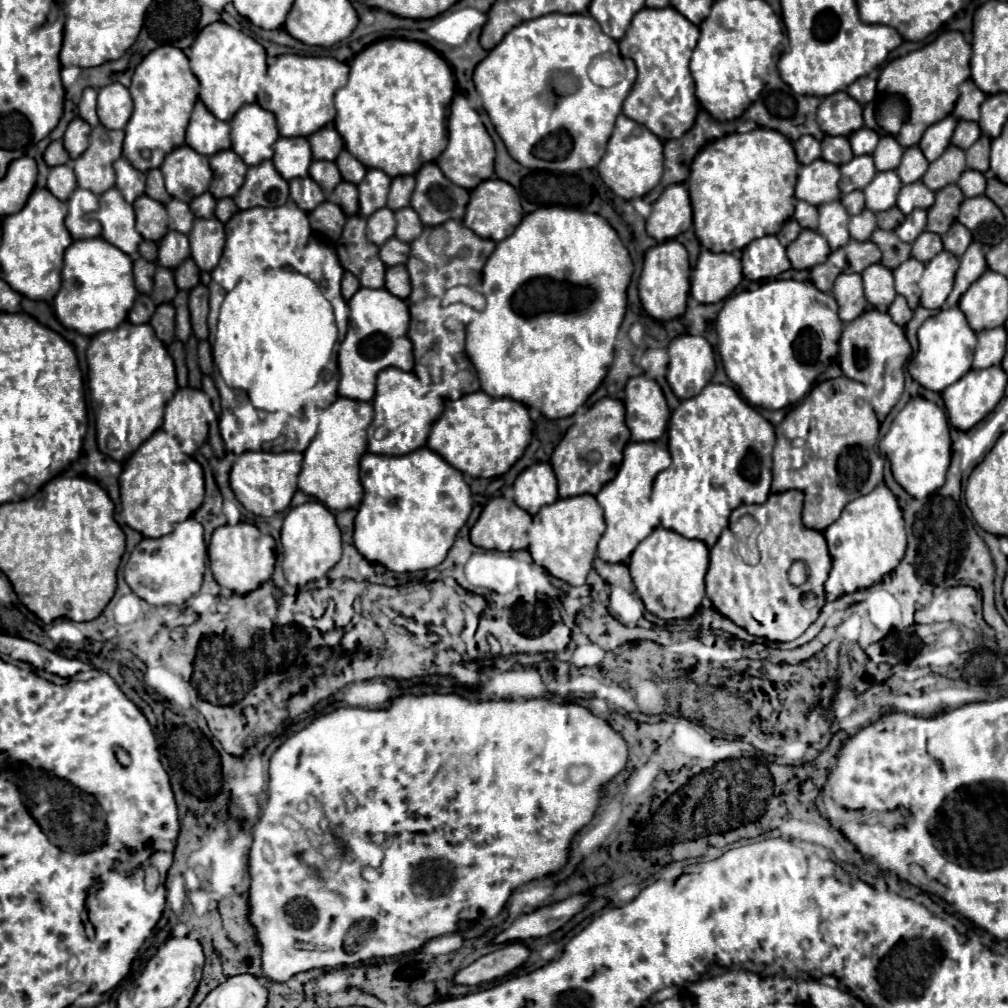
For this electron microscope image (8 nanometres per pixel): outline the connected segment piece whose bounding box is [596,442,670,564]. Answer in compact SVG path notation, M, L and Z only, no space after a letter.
M628 442L624 448L624 460L618 468L614 480L604 484L596 494L598 504L604 510L606 532L598 542L598 556L604 562L628 562L628 556L634 548L658 526L650 512L650 492L656 474L670 466L670 456L666 448L660 448L656 442Z

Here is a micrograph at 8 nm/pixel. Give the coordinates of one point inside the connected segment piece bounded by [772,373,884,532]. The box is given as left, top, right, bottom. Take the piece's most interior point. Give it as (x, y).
(836, 414)

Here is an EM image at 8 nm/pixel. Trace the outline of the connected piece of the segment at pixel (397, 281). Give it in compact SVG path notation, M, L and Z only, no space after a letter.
M398 264L398 266L390 266L386 270L386 286L384 286L390 294L406 300L410 296L410 278L408 278L408 270L406 266Z

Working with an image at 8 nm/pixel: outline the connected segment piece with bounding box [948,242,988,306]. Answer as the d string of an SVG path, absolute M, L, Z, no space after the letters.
M972 242L968 246L968 250L964 252L964 256L960 258L960 268L956 272L956 284L952 290L952 296L948 296L948 304L956 306L958 298L968 290L968 286L978 280L982 276L982 272L988 268L986 260L984 260L984 250L982 244Z

